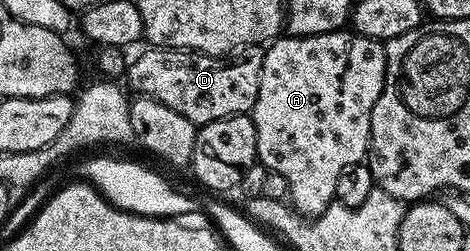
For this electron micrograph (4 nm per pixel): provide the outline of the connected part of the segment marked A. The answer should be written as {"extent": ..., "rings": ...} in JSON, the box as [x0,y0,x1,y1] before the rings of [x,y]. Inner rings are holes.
{"extent":[251,29,385,220],"rings":[[[348,29],[336,30],[330,34],[319,36],[307,36],[306,38],[294,38],[292,36],[281,36],[268,43],[265,50],[265,59],[261,69],[259,80],[259,96],[255,96],[255,104],[251,111],[251,117],[255,124],[255,136],[257,137],[257,162],[264,166],[266,171],[274,170],[283,176],[287,176],[289,185],[288,201],[298,214],[312,220],[318,218],[324,210],[337,197],[337,185],[339,176],[349,166],[355,166],[366,161],[369,153],[369,137],[371,136],[371,112],[375,108],[375,100],[383,92],[385,83],[385,47],[376,38],[368,38]]]}

